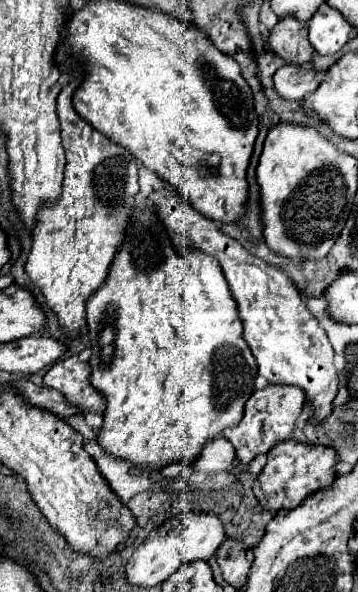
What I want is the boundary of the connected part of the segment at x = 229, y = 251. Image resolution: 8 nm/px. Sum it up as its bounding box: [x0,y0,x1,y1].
[150,185,340,427]

